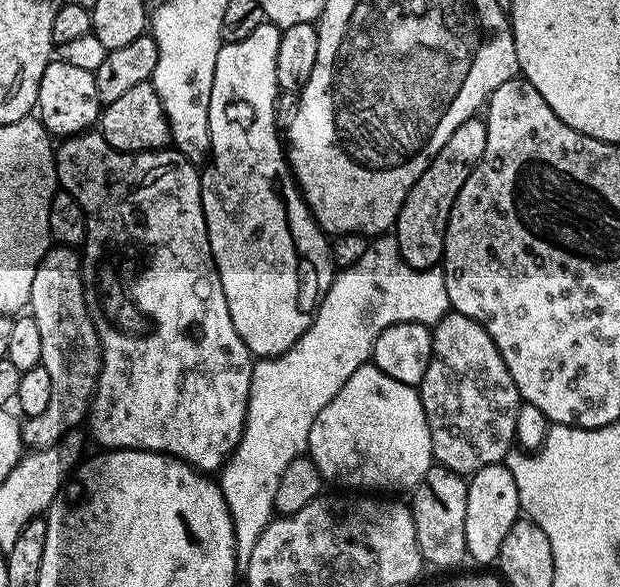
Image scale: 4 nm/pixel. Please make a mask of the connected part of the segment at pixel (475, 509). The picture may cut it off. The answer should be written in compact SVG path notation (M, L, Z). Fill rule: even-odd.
M493 463L469 476L466 488L468 489L468 513L464 513L464 541L467 556L478 563L491 562L493 564L504 545L504 537L508 537L508 529L512 529L514 522L520 518L516 481L505 465Z

